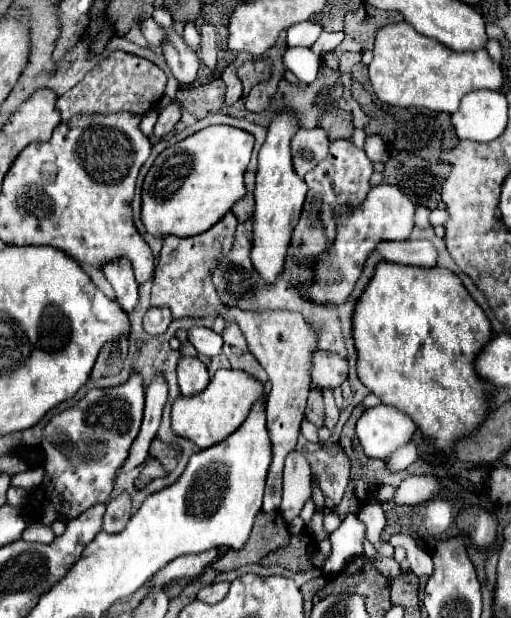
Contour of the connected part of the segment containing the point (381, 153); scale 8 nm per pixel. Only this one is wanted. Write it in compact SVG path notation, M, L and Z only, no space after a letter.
M367 136L365 150L367 150L367 156L369 156L371 162L387 164L387 160L389 160L389 152L387 152L385 142L383 142L379 136Z

